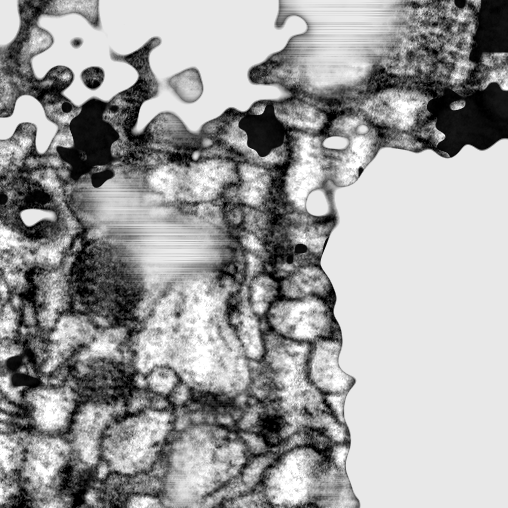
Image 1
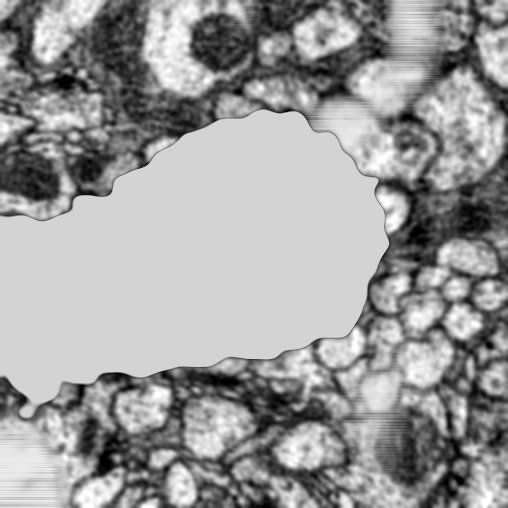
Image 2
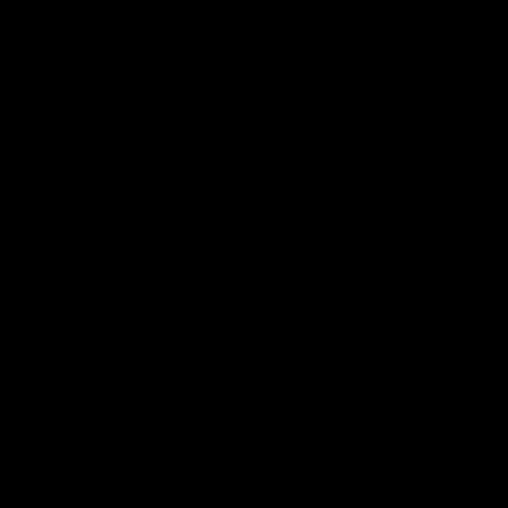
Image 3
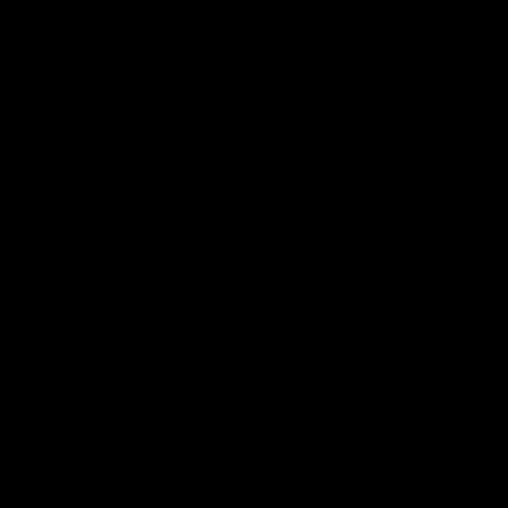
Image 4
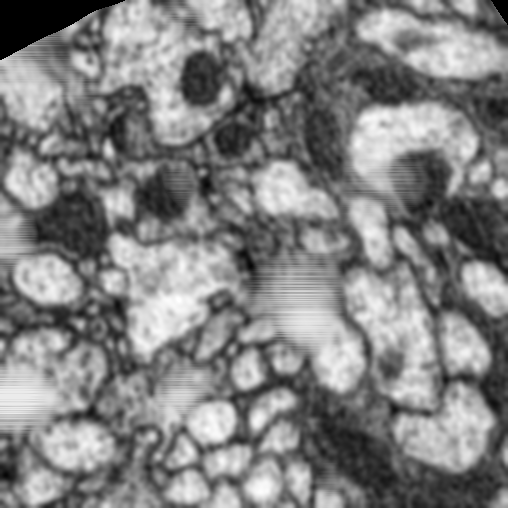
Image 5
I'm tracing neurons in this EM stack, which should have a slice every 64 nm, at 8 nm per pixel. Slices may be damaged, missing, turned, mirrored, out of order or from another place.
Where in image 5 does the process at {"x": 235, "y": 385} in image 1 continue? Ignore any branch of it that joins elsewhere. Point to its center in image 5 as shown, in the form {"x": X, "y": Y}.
{"x": 167, "y": 286}

